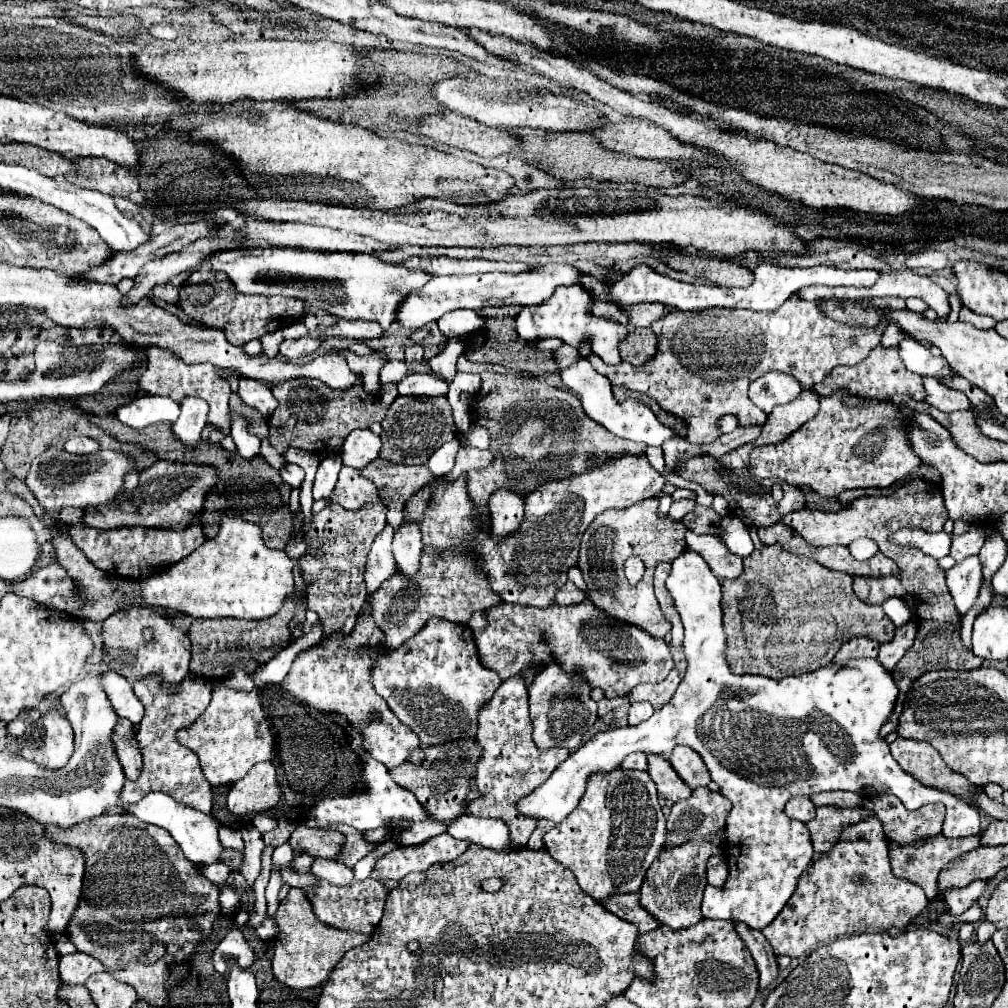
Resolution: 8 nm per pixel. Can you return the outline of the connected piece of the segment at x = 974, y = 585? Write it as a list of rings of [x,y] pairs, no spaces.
[[[970,557],[962,563],[956,563],[950,571],[946,571],[946,581],[950,595],[956,603],[958,615],[966,615],[966,611],[978,599],[978,591],[982,585],[982,571],[978,557]]]

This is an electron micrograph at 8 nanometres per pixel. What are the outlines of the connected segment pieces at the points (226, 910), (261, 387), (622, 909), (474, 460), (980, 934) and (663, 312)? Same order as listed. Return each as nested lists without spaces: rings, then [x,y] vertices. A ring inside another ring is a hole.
[[[224,885],[219,896],[220,910],[225,916],[237,914],[240,911],[240,898],[232,888]]]
[[[240,379],[238,385],[238,395],[242,397],[242,401],[252,407],[258,409],[262,415],[270,415],[270,411],[276,407],[276,399],[270,391],[270,385],[266,383],[258,383],[254,379]]]
[[[630,893],[630,895],[614,895],[614,899],[606,899],[606,909],[614,915],[618,915],[620,919],[626,919],[630,923],[634,923],[638,927],[640,933],[652,931],[660,925],[658,919],[654,919],[640,903],[638,903],[638,893]]]
[[[464,445],[458,451],[458,463],[454,465],[454,471],[446,475],[446,479],[456,479],[460,473],[470,471],[470,469],[484,469],[488,463],[492,463],[490,451],[480,451],[480,449]]]
[[[982,921],[980,923],[980,927],[976,929],[976,941],[978,943],[988,943],[990,939],[992,939],[992,935],[994,935],[994,931],[996,931],[996,927],[992,925],[992,923],[986,923],[986,921]]]
[[[636,303],[634,307],[622,307],[630,313],[634,327],[650,327],[654,321],[666,317],[672,309],[662,307],[662,303]]]

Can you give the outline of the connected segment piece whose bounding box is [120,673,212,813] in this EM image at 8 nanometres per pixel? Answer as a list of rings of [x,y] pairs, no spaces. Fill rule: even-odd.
[[[188,673],[188,677],[182,681],[180,691],[172,693],[172,695],[160,691],[164,681],[160,681],[158,677],[146,677],[146,679],[140,679],[132,685],[134,685],[134,693],[138,695],[138,699],[144,705],[142,727],[136,735],[144,765],[142,765],[142,773],[136,781],[124,783],[122,793],[120,793],[120,801],[124,805],[134,805],[144,795],[154,793],[154,791],[162,791],[196,811],[210,813],[212,811],[212,785],[206,781],[194,751],[190,751],[188,747],[182,747],[176,739],[176,733],[180,729],[190,727],[194,723],[194,719],[208,707],[210,691],[212,691],[210,683],[202,677]]]

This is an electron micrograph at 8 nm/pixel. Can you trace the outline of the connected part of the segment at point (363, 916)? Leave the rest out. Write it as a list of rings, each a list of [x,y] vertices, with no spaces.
[[[292,863],[282,865],[278,869],[278,873],[280,873],[284,885],[298,887],[308,895],[312,891],[312,895],[308,899],[312,903],[314,915],[322,923],[326,923],[330,927],[338,927],[342,931],[354,931],[354,933],[372,933],[378,927],[382,911],[384,911],[384,901],[388,895],[388,889],[384,887],[384,883],[372,881],[372,879],[366,879],[366,881],[354,879],[350,885],[340,887],[340,885],[332,885],[332,883],[324,881],[322,877],[318,877],[314,873],[300,873],[300,871],[296,871],[296,867]]]

